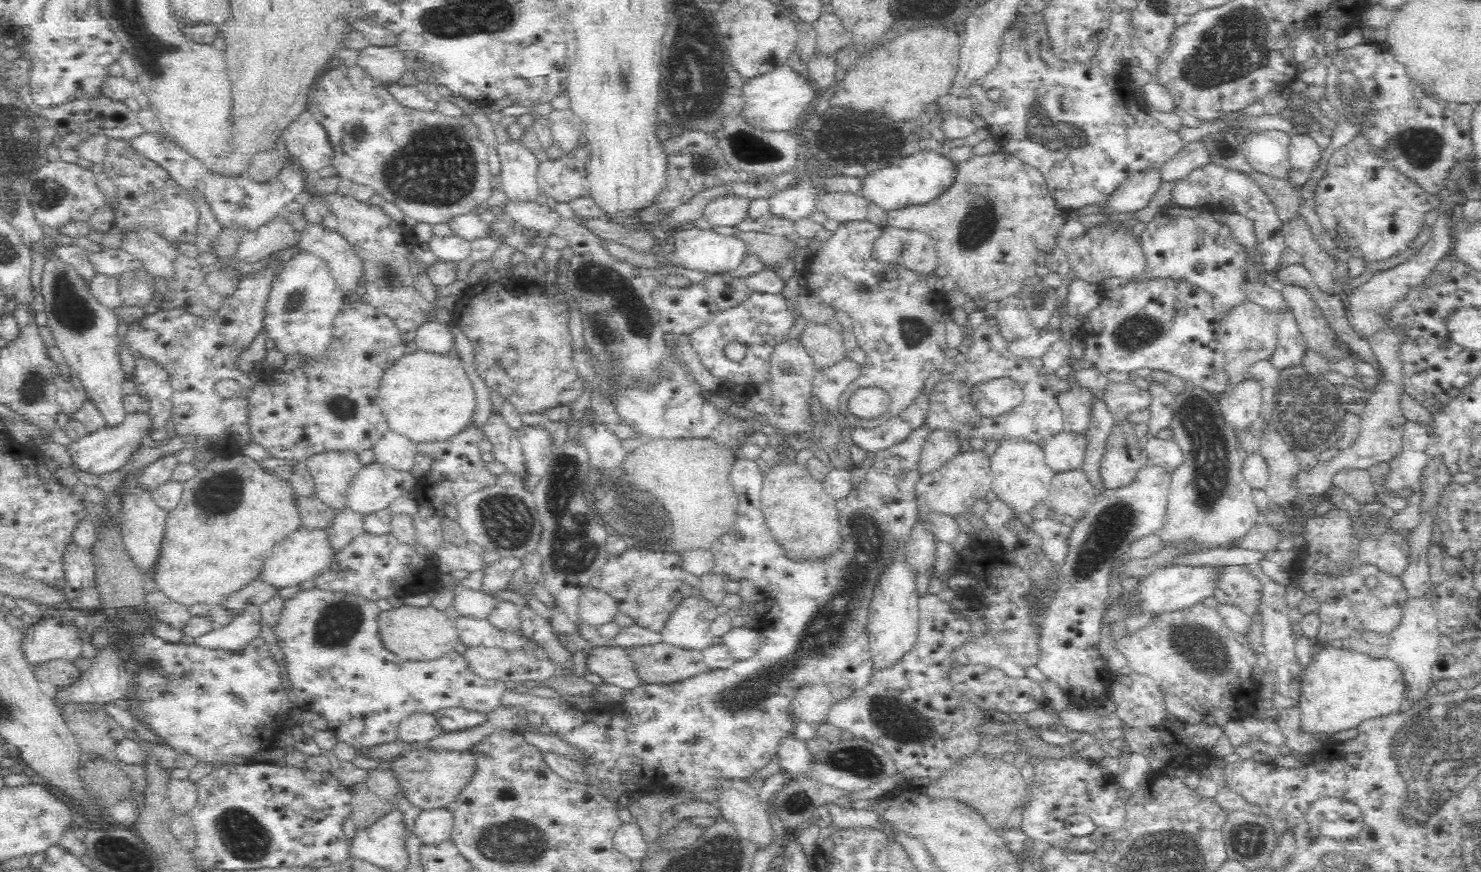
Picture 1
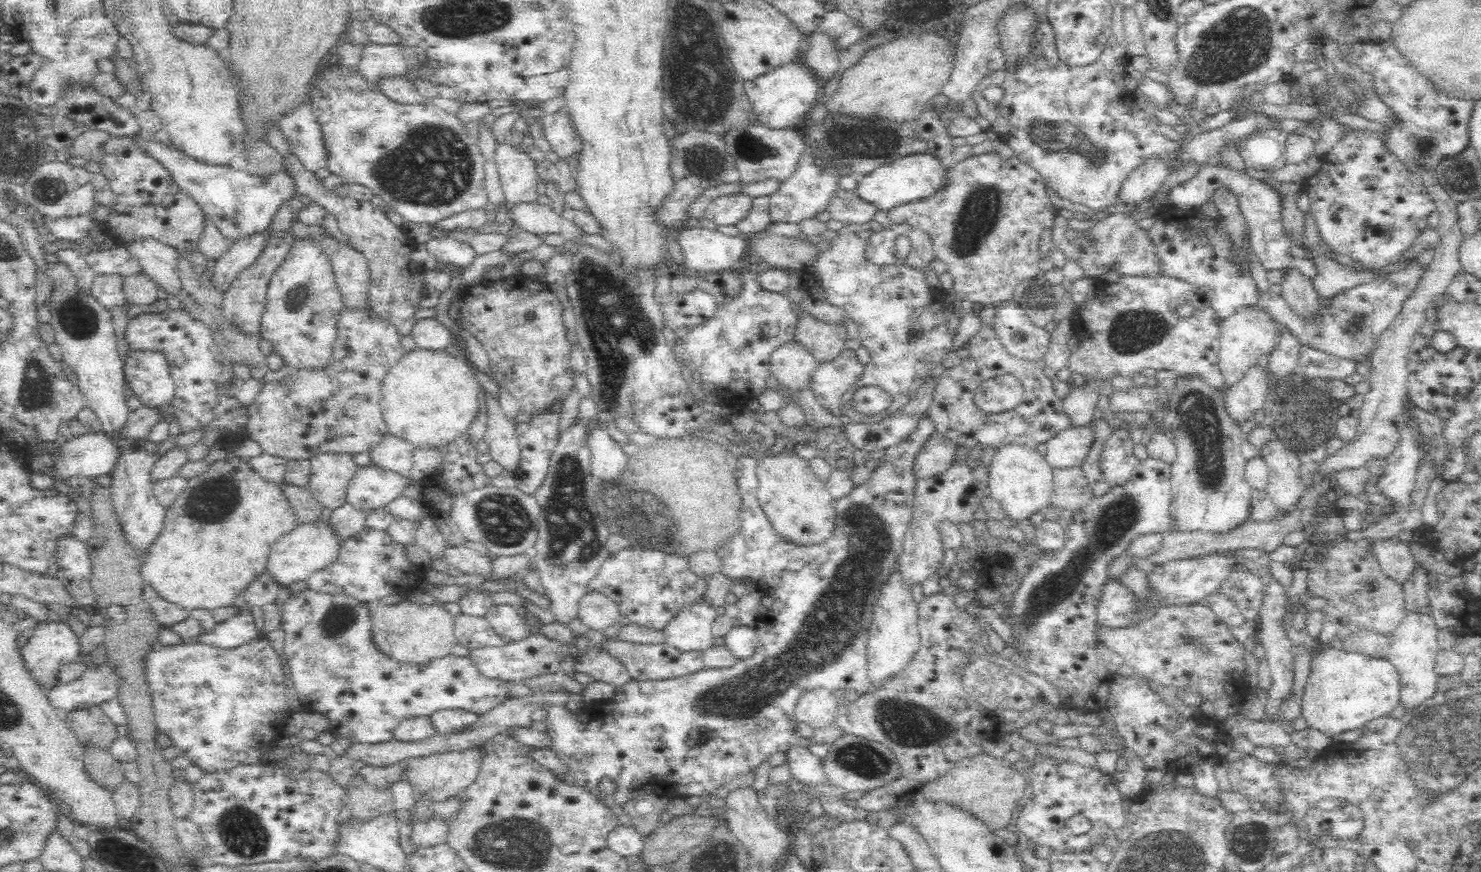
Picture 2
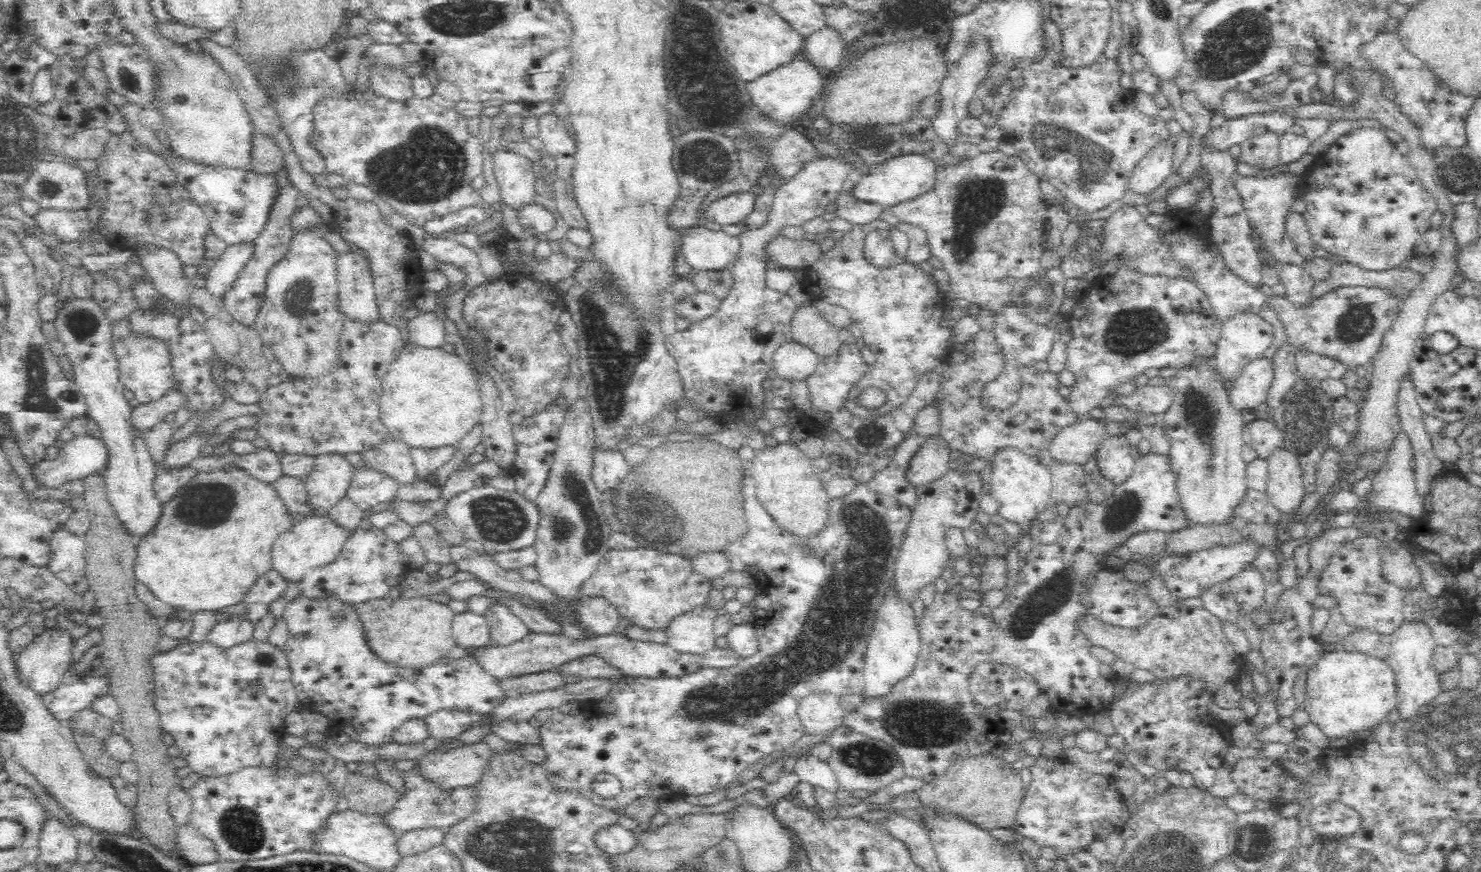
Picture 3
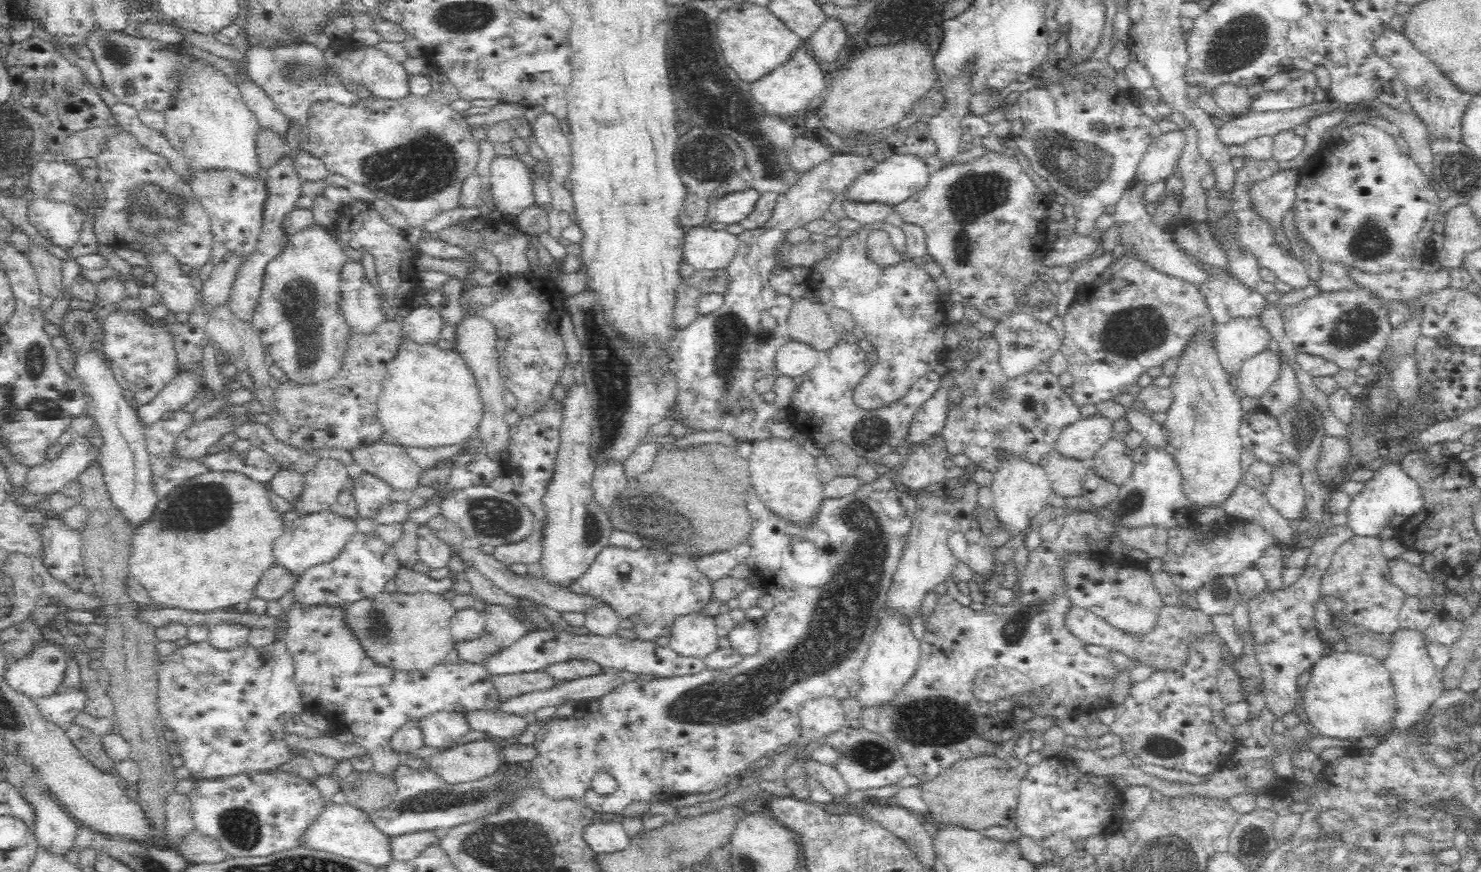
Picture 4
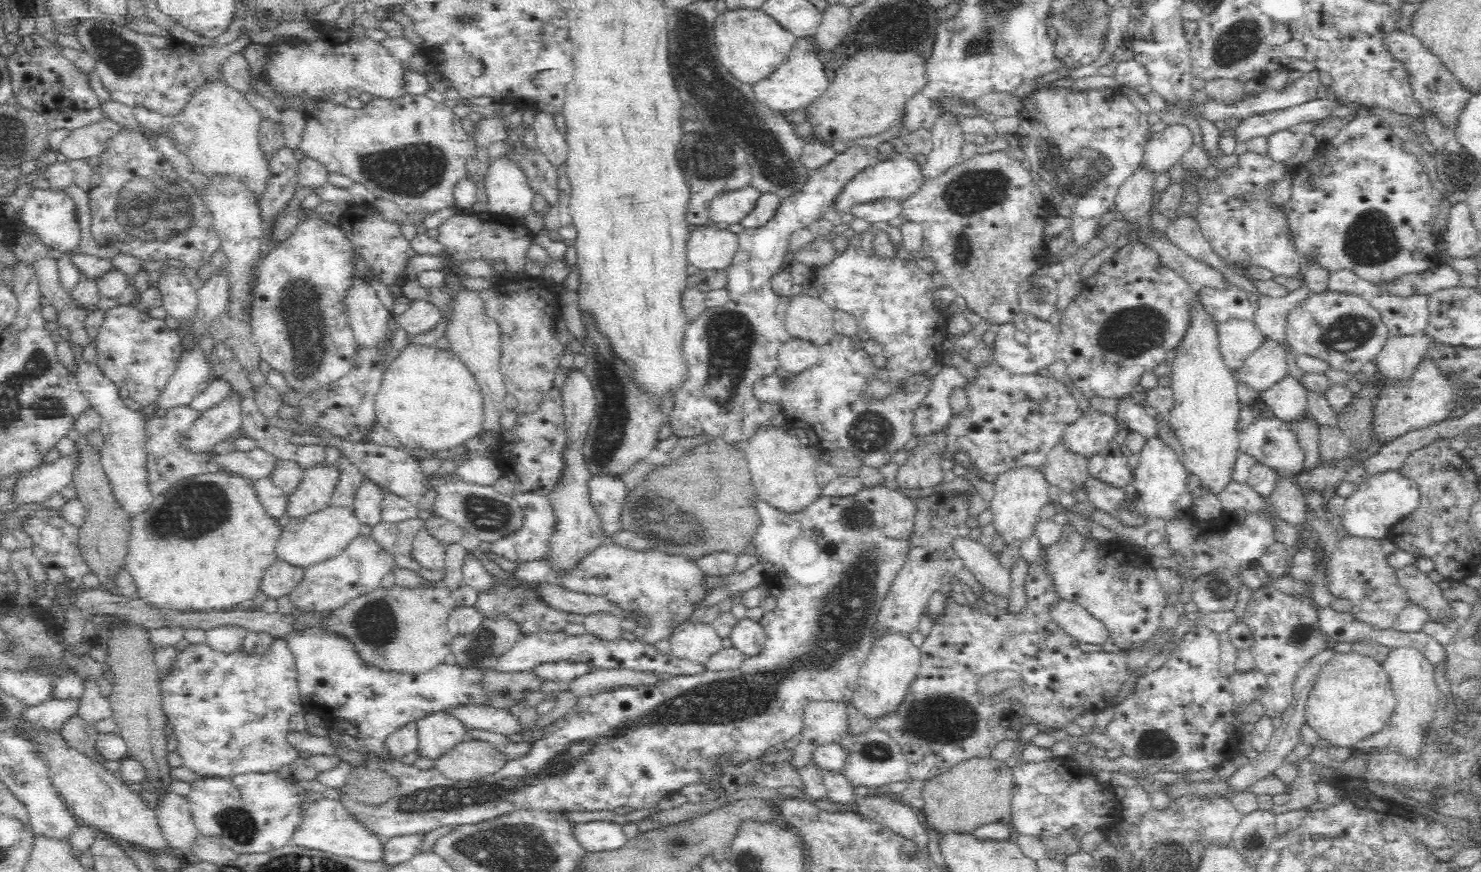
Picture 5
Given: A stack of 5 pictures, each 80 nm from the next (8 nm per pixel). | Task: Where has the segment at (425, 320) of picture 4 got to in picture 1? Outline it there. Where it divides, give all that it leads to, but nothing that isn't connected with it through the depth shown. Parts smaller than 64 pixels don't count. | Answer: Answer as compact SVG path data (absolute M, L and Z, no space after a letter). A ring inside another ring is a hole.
M435 321L427 322L418 329L414 340L417 349L423 352L440 352L440 354L454 353L454 336L448 324Z

